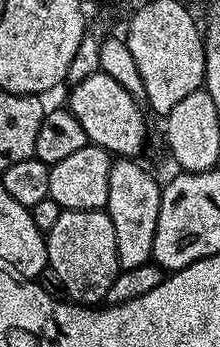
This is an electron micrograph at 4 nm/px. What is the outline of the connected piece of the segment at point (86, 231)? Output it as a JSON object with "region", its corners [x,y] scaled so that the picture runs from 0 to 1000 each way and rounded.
{"region":[[[286,605],[236,663],[205,671],[205,686],[218,767],[255,778],[259,798],[291,818],[300,853],[341,876],[459,879],[545,781],[527,732],[527,660],[509,651],[500,620],[477,605]]]}

